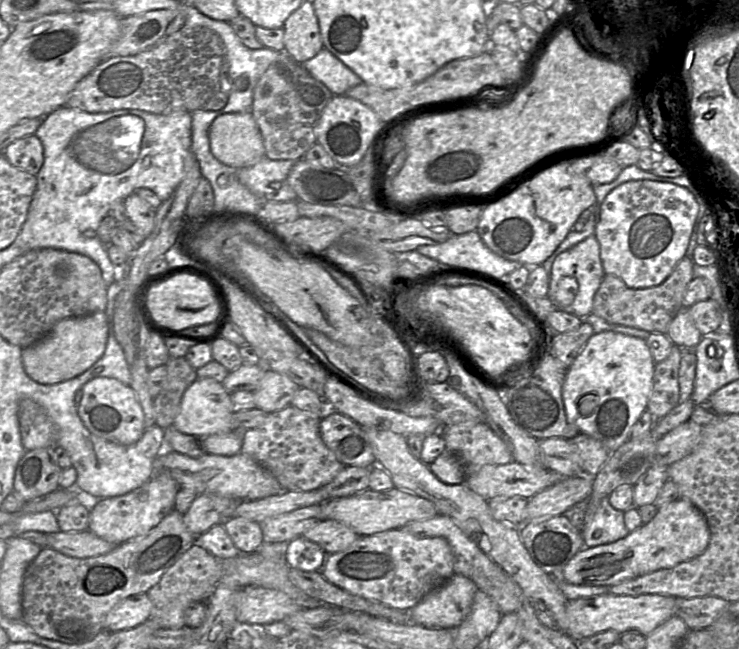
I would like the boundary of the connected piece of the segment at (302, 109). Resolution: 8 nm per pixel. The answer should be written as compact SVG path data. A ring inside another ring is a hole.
M281 52L257 81L253 90L251 113L255 119L265 148L265 156L271 160L300 160L316 143L316 125L324 107L332 98L332 92L312 77L301 64L295 62L286 52Z

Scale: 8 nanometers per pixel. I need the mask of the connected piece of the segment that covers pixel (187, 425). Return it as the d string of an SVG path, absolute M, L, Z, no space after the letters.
M197 378L185 390L177 416L172 427L188 435L206 437L212 434L227 433L233 430L230 394L223 385L213 378Z

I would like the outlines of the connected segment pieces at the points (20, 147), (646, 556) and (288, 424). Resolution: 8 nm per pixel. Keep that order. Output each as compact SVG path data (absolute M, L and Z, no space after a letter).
M35 134L13 141L3 155L11 165L33 175L38 174L44 163L43 145Z
M679 499L658 508L657 514L650 522L630 532L626 537L613 543L582 548L569 560L560 577L571 584L610 587L691 560L705 551L709 540L710 530L704 513L690 500Z
M288 405L274 413L257 428L242 432L241 452L262 464L284 490L308 491L331 482L344 466L325 445L319 432L321 418Z

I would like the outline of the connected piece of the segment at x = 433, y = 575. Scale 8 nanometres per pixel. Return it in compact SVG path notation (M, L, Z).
M393 529L359 536L346 549L328 554L321 574L352 595L399 610L410 610L455 573L453 563L452 550L444 538L419 538L402 529Z

